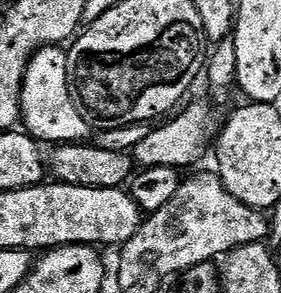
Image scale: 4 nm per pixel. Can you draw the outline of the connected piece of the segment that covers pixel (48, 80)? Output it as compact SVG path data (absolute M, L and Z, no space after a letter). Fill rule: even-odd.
M63 47L42 48L33 56L24 79L20 115L28 135L45 145L78 144L89 139L90 126L76 103L68 71L68 52Z

